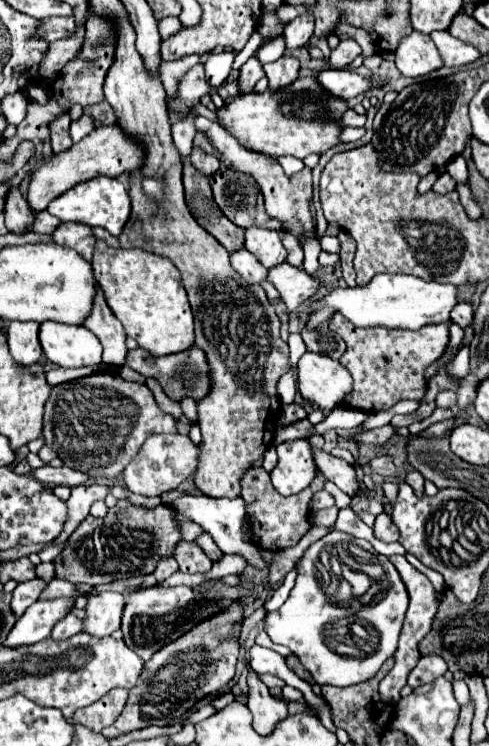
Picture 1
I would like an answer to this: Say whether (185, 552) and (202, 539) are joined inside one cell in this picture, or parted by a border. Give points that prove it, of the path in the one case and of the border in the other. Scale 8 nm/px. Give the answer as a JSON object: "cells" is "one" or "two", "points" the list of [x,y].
{"cells":"two","points":[[194,542],[196,542],[204,550],[204,553],[206,553],[206,555],[213,562]]}

